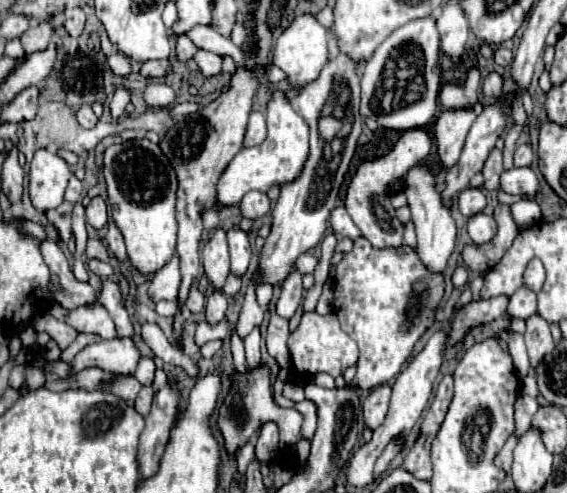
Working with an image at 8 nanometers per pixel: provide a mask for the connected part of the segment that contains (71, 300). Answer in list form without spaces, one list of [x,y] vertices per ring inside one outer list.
[[[53,240],[41,242],[41,254],[45,258],[45,264],[51,270],[49,280],[49,292],[53,300],[57,300],[61,306],[73,310],[79,306],[85,306],[96,298],[96,291],[89,284],[77,282],[71,274],[69,260],[65,258],[61,246]]]

